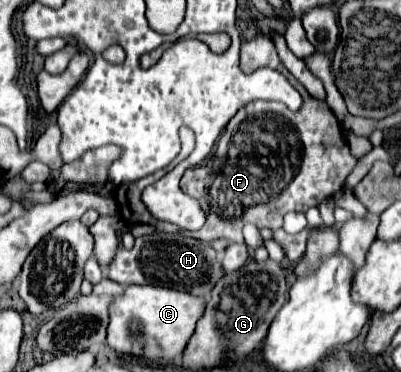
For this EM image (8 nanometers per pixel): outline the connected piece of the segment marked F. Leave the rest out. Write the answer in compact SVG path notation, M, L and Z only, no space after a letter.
M266 36L248 40L240 48L242 72L254 72L260 66L268 66L290 80L304 98L302 110L292 114L280 102L252 102L236 112L220 136L222 144L218 146L218 152L208 164L188 168L182 176L182 190L202 200L208 218L206 230L180 230L182 236L192 236L202 242L216 238L242 242L242 226L246 222L252 222L258 228L278 230L282 228L286 212L306 212L310 206L318 206L324 198L342 190L346 176L358 164L332 110L326 102L312 98L306 88L292 78L280 62L274 42Z

